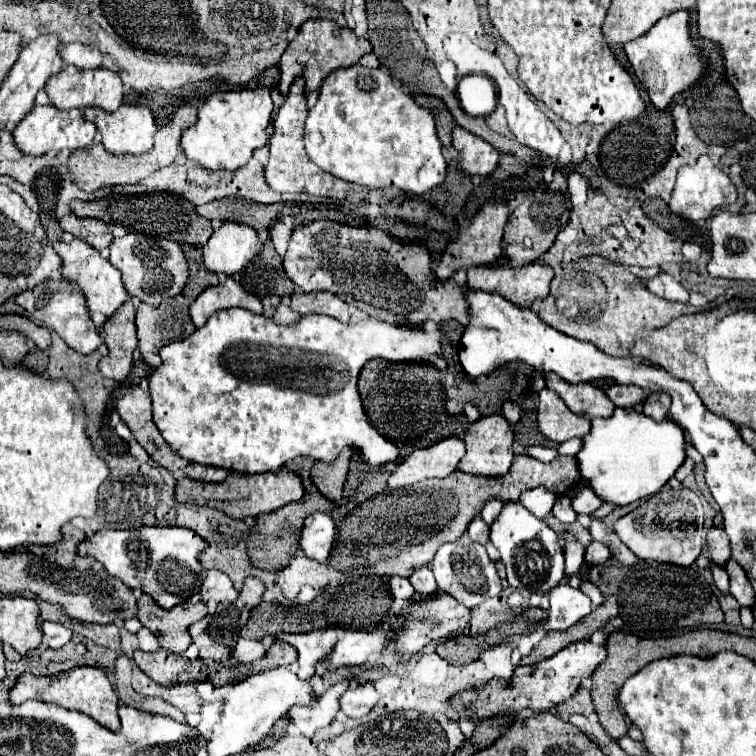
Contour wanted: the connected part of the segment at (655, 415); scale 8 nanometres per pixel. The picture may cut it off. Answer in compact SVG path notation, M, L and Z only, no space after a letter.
M650 393L644 401L644 413L656 421L662 421L670 409L670 395L666 393Z

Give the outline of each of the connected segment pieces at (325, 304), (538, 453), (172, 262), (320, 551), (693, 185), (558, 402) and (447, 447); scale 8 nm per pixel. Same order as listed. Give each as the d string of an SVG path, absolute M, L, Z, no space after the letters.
M316 291L316 293L302 293L302 295L292 295L290 297L290 309L300 313L300 315L328 315L334 317L342 323L350 323L350 311L348 305L338 299L334 293L324 293L324 291Z
M528 447L528 449L524 451L524 455L530 455L530 457L538 459L538 461L548 463L548 461L552 461L558 453L556 453L556 449L550 449L550 447Z
M126 233L124 237L116 237L110 243L108 261L116 269L120 269L128 295L138 297L140 301L144 301L152 307L158 307L162 303L162 299L176 297L178 293L182 293L182 289L188 281L188 263L186 263L180 243L160 239L154 235Z
M312 513L306 517L300 535L300 549L308 559L326 563L332 555L334 541L336 541L336 527L330 515Z
M702 155L694 165L686 165L678 169L676 187L672 191L670 199L670 211L688 219L688 221L706 221L714 209L732 205L736 201L736 187L728 179L728 175L718 169L708 155Z
M542 389L538 393L538 411L536 411L536 423L542 435L546 435L550 441L562 443L572 437L586 435L590 421L574 415L564 401L550 389Z
M458 437L442 439L440 443L418 449L410 457L398 463L396 471L388 479L390 489L402 489L416 481L432 477L448 477L456 471L460 459L464 457L464 441Z

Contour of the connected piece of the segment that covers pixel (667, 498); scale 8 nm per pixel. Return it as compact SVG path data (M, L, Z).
M666 487L632 513L620 517L614 525L614 531L620 541L640 559L690 567L702 553L702 523L704 509L700 497L690 489Z

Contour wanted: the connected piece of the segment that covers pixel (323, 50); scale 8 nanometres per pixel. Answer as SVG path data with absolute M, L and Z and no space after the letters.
M308 19L300 29L296 39L288 45L286 53L282 55L278 67L280 67L280 93L288 95L290 85L294 83L294 79L302 77L306 83L306 93L316 91L322 85L322 79L338 69L338 67L350 67L354 63L358 63L358 59L366 53L372 51L372 45L368 39L358 39L352 29L342 29L338 27L334 21L330 19Z

